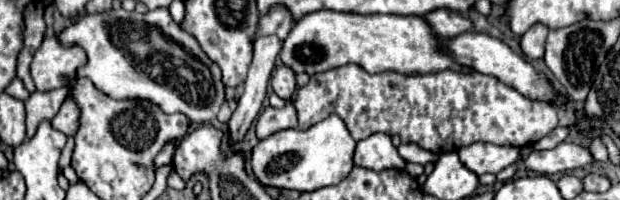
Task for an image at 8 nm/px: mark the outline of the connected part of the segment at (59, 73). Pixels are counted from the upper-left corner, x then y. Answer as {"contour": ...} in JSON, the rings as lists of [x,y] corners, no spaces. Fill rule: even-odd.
{"contour":[[[55,37],[43,39],[31,61],[31,77],[37,91],[51,91],[63,87],[77,67],[87,63],[81,47],[61,47]]]}

